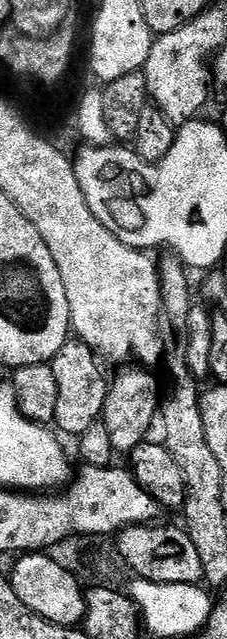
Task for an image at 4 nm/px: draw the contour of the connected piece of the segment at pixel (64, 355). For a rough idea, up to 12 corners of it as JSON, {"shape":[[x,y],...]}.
{"shape":[[65,344],[51,361],[52,423],[80,438],[102,419],[105,382],[95,353]]}

